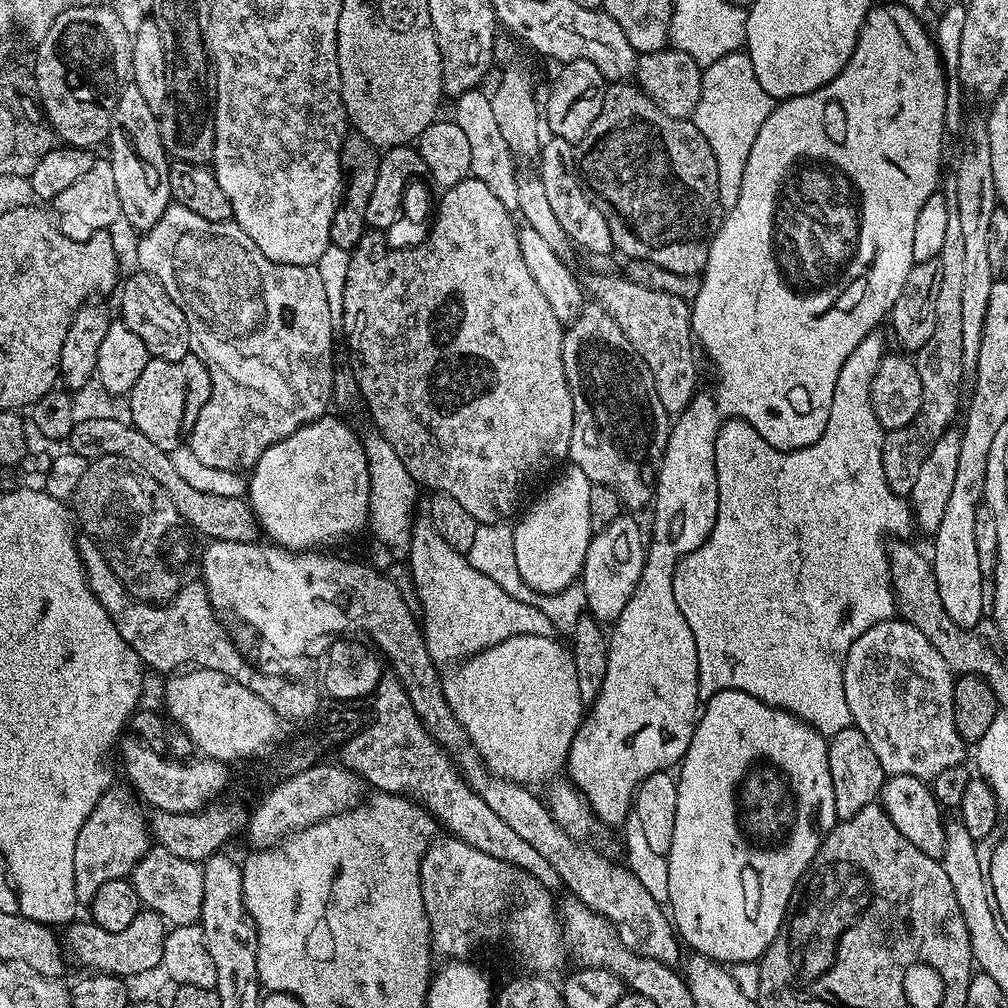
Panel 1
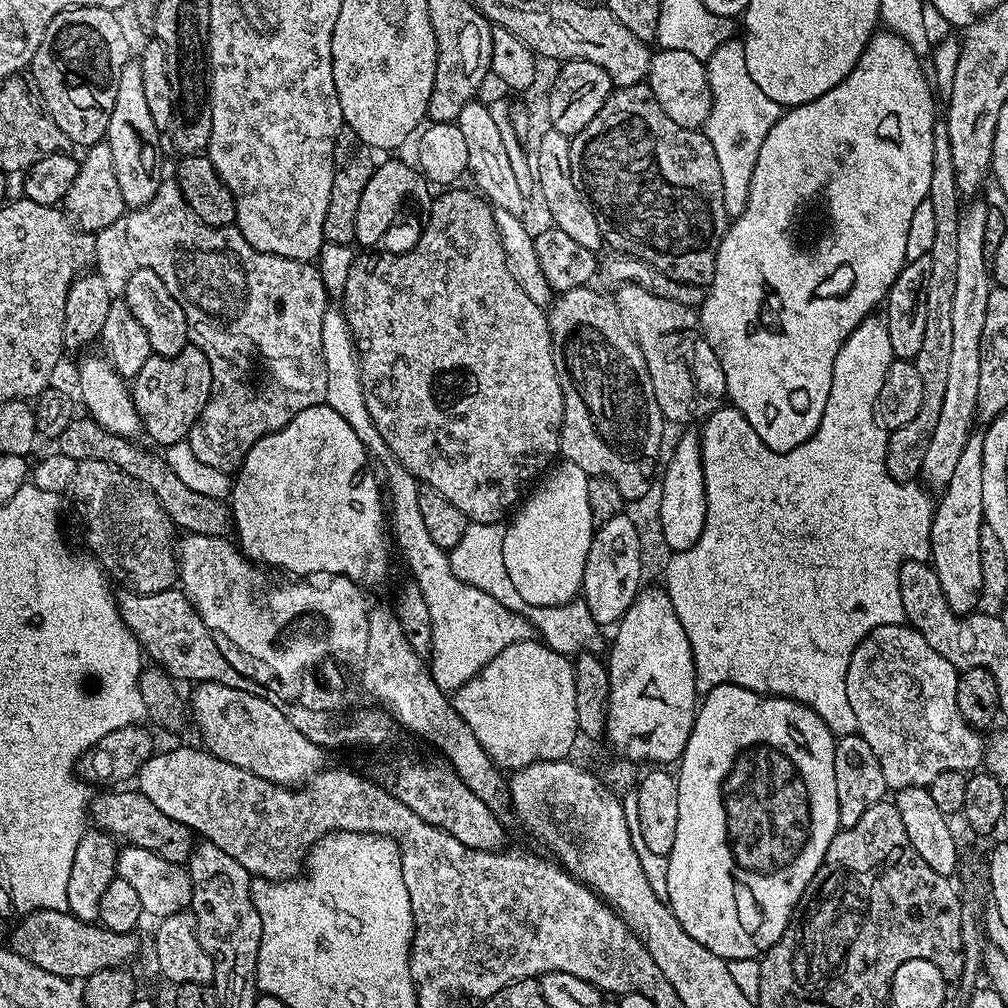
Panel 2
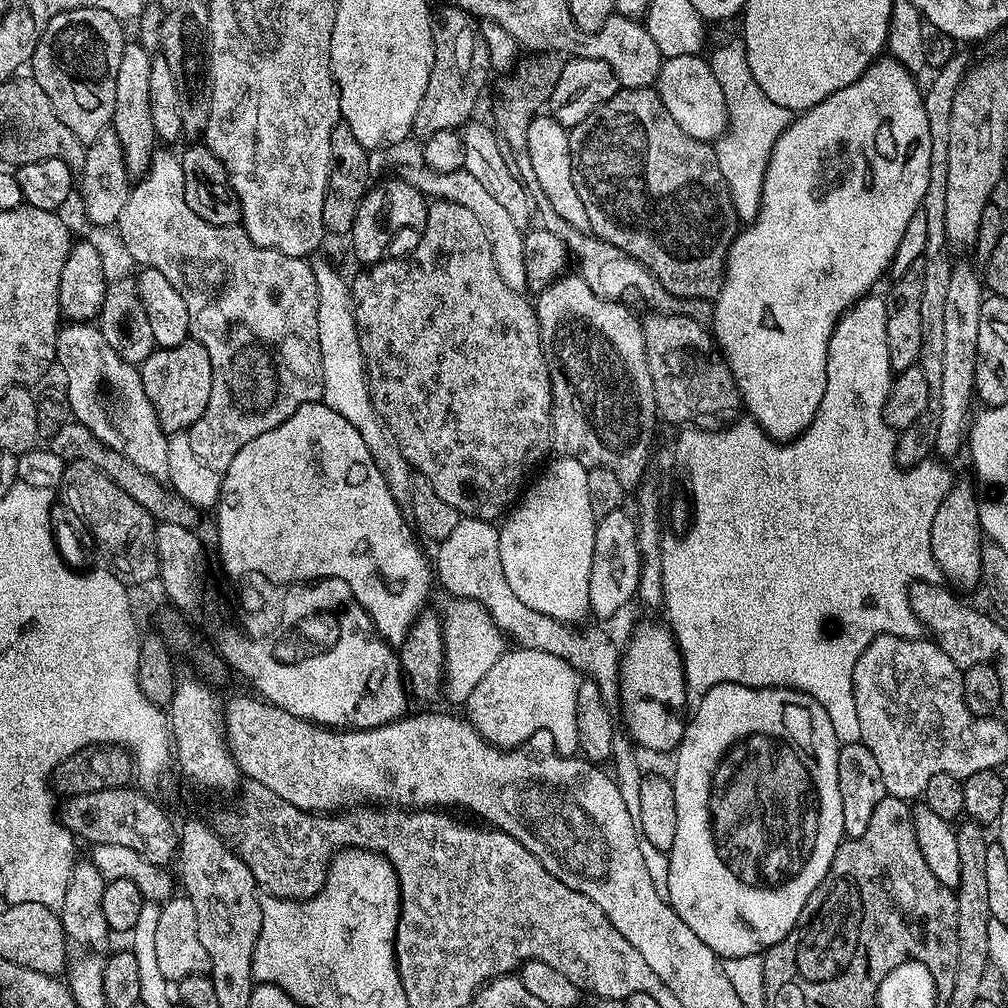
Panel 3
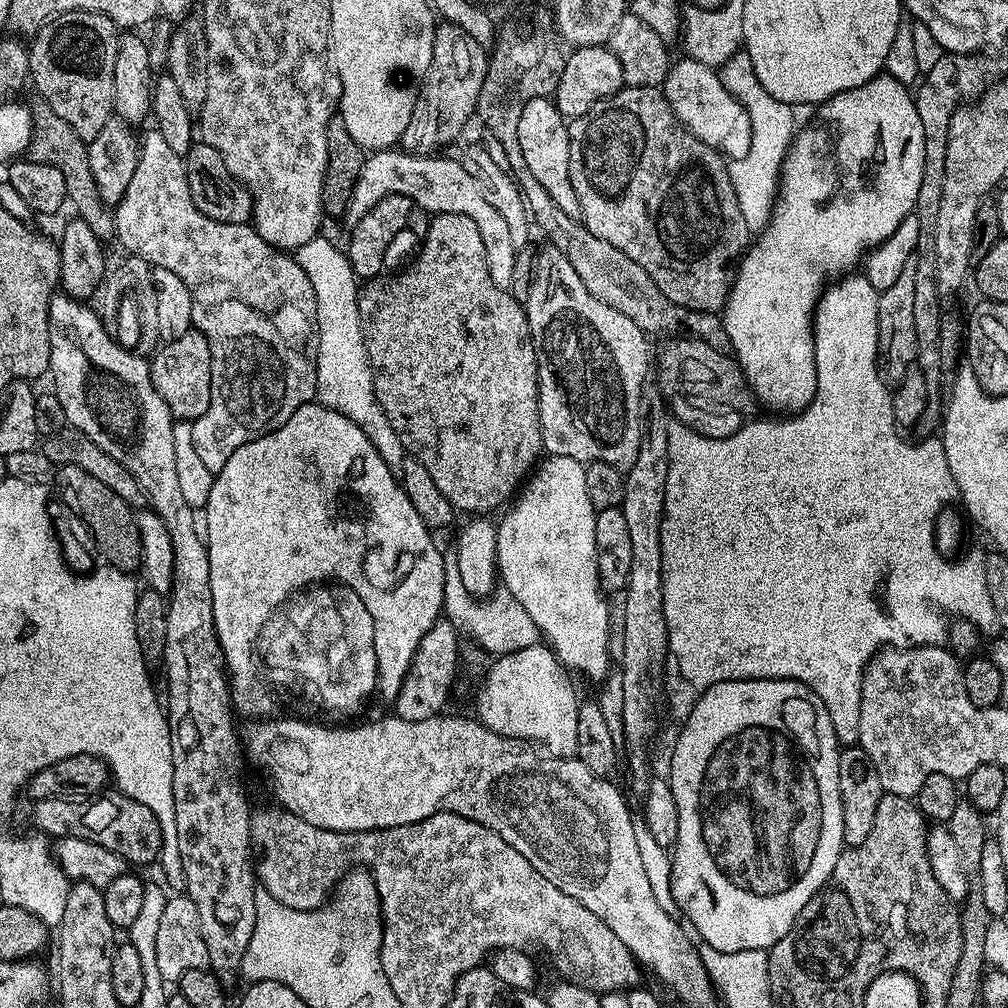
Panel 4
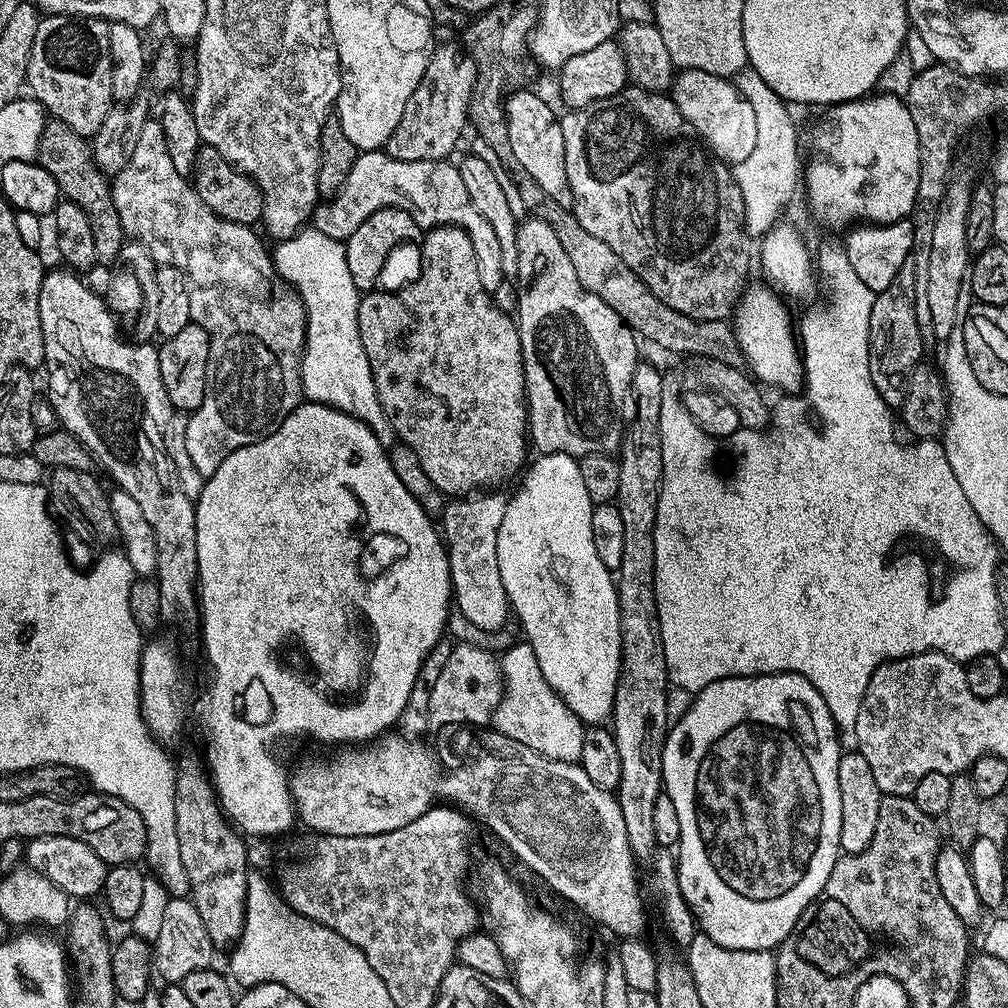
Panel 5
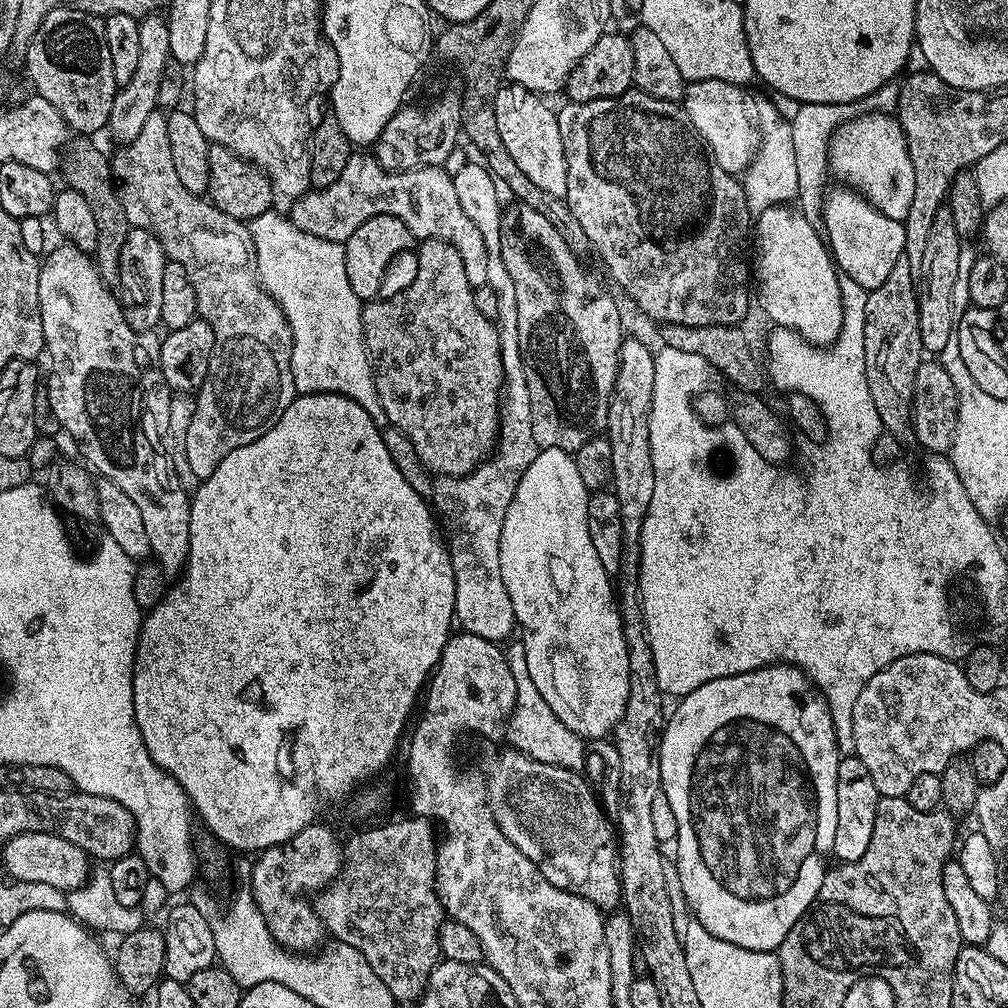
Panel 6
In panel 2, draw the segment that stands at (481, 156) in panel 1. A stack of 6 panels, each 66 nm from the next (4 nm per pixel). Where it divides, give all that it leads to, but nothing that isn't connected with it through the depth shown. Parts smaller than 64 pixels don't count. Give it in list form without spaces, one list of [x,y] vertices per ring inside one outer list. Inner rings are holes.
[[[479,99],[469,102],[462,108],[462,114],[458,114],[458,118],[454,121],[461,128],[467,143],[468,172],[476,179],[477,186],[475,185],[475,187],[479,189],[493,209],[501,208],[510,214],[523,217],[522,190],[519,188],[517,180],[514,179],[514,170],[510,167],[510,158],[506,155],[506,145],[502,142],[502,133],[498,131],[498,125],[494,122],[492,108],[480,103]]]

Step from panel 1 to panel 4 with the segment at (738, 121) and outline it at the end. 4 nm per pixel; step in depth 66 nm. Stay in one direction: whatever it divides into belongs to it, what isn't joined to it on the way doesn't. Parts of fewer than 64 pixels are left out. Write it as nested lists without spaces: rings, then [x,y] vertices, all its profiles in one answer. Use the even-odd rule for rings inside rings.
[[[735,52],[725,64],[720,65],[718,71],[722,86],[730,90],[730,94],[744,107],[750,118],[750,150],[746,150],[742,158],[729,159],[727,166],[734,195],[742,210],[742,219],[746,221],[749,233],[759,234],[772,217],[780,190],[780,172],[784,169],[784,159],[792,146],[798,123],[792,117],[793,105],[766,94],[762,82],[758,82],[758,74],[754,74],[754,62],[750,62],[748,52]]]

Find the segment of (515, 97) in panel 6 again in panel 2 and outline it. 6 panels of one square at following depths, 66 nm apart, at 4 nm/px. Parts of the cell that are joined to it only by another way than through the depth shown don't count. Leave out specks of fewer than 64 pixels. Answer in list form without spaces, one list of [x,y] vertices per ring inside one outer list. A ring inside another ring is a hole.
[[[545,130],[540,136],[540,141],[536,144],[536,156],[534,152],[534,171],[538,186],[542,186],[542,195],[546,198],[546,207],[550,210],[550,218],[555,228],[562,230],[567,237],[574,238],[579,245],[586,247],[588,250],[599,253],[605,247],[602,226],[596,217],[596,209],[592,207],[592,201],[588,199],[583,187],[578,183],[572,174],[570,166],[570,146],[571,139],[562,134],[551,130]]]

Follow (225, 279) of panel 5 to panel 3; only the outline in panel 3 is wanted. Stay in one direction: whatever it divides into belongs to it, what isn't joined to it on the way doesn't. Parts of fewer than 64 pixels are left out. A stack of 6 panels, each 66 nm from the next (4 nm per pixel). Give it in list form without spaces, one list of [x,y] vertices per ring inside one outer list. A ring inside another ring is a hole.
[[[157,150],[152,154],[152,165],[148,167],[147,176],[137,179],[128,193],[128,201],[126,206],[122,206],[122,214],[118,221],[118,229],[120,228],[120,240],[124,243],[124,248],[140,263],[144,268],[157,268],[162,270],[162,274],[166,274],[170,286],[174,286],[174,290],[178,290],[178,294],[182,294],[182,302],[186,302],[186,310],[188,311],[188,330],[191,339],[198,341],[202,346],[206,346],[206,354],[210,354],[210,366],[212,367],[212,385],[210,386],[210,402],[206,402],[206,410],[202,410],[202,418],[198,418],[198,422],[194,422],[194,426],[187,431],[190,438],[190,447],[194,450],[194,454],[198,454],[198,458],[202,458],[202,462],[206,462],[206,466],[210,466],[215,472],[223,474],[230,466],[230,462],[234,462],[234,454],[238,454],[238,450],[242,450],[242,446],[246,446],[246,442],[254,442],[254,438],[258,438],[258,434],[266,434],[266,430],[274,430],[278,426],[282,426],[282,422],[286,422],[286,418],[290,418],[290,414],[294,414],[294,410],[298,410],[298,406],[303,404],[317,403],[324,394],[324,379],[322,378],[322,358],[320,357],[320,339],[318,338],[318,282],[314,278],[314,270],[311,263],[305,257],[291,256],[290,254],[278,254],[278,250],[266,250],[262,246],[258,246],[244,233],[243,227],[240,226],[214,226],[210,222],[206,222],[202,218],[198,218],[198,214],[194,214],[194,210],[190,210],[190,206],[186,206],[186,194],[182,186],[182,166],[180,165],[179,155],[174,151],[163,152]]]

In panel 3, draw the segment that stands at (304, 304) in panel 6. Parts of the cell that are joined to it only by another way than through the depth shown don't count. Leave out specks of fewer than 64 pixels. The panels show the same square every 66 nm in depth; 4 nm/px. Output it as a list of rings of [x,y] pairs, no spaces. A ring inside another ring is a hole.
[[[328,260],[311,261],[314,278],[318,282],[318,338],[320,339],[320,357],[322,358],[322,378],[324,394],[322,403],[330,406],[354,430],[358,430],[362,442],[366,442],[366,450],[370,450],[370,458],[374,458],[374,466],[386,478],[386,486],[390,486],[390,494],[394,494],[394,502],[402,506],[411,505],[412,478],[414,470],[406,462],[402,450],[398,450],[398,442],[390,434],[390,430],[382,422],[378,410],[374,410],[374,402],[368,389],[368,374],[364,370],[364,355],[356,329],[356,315],[352,309],[352,289],[349,281]]]

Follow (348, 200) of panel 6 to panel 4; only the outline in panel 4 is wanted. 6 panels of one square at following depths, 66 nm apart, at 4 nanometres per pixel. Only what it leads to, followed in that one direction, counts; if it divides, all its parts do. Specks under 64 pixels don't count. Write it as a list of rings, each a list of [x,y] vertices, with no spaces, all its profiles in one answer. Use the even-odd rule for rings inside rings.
[[[385,150],[373,152],[365,159],[362,170],[358,174],[358,182],[354,182],[354,190],[350,194],[348,208],[343,214],[345,225],[357,224],[375,204],[387,196],[405,196],[410,198],[416,207],[424,212],[435,214],[466,214],[474,218],[478,230],[482,234],[482,242],[486,246],[486,266],[490,270],[490,278],[494,278],[494,286],[508,290],[512,286],[512,264],[515,262],[518,246],[510,242],[510,230],[506,222],[490,206],[484,192],[466,174],[463,163],[459,159],[447,160],[444,154],[430,156],[411,156],[403,150]]]

